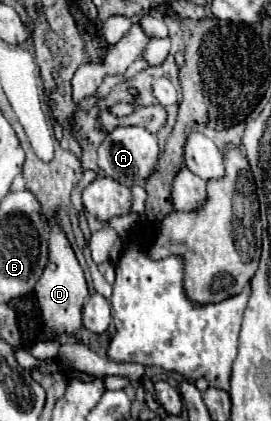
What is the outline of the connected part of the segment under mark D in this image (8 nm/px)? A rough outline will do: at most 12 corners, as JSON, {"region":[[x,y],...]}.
{"region":[[52,225],[34,287],[46,335],[76,333],[88,285]]}

